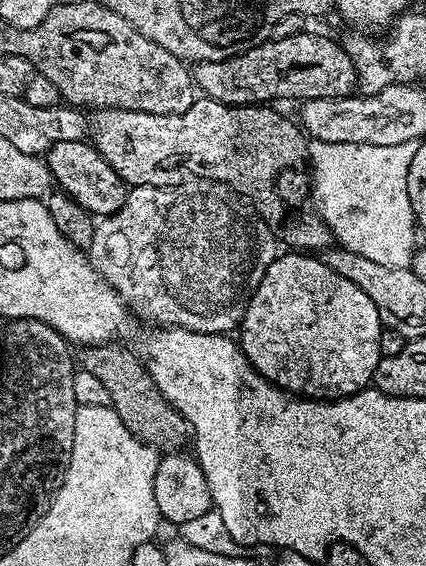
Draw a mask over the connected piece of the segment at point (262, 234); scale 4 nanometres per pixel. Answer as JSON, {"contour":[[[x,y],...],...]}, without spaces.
{"contour":[[[185,179],[183,183],[168,185],[167,187],[153,187],[144,185],[143,187],[130,187],[124,205],[114,215],[105,216],[95,226],[92,245],[88,248],[90,264],[96,269],[96,273],[101,279],[106,280],[111,289],[122,298],[123,303],[127,304],[139,320],[151,319],[151,324],[163,327],[183,327],[189,331],[199,331],[205,335],[220,335],[230,333],[241,324],[242,315],[248,309],[250,299],[256,293],[264,273],[268,273],[268,265],[277,259],[280,254],[279,240],[274,238],[272,229],[265,223],[254,210],[251,203],[247,203],[241,195],[238,195],[227,185],[220,181],[211,179]]]}

